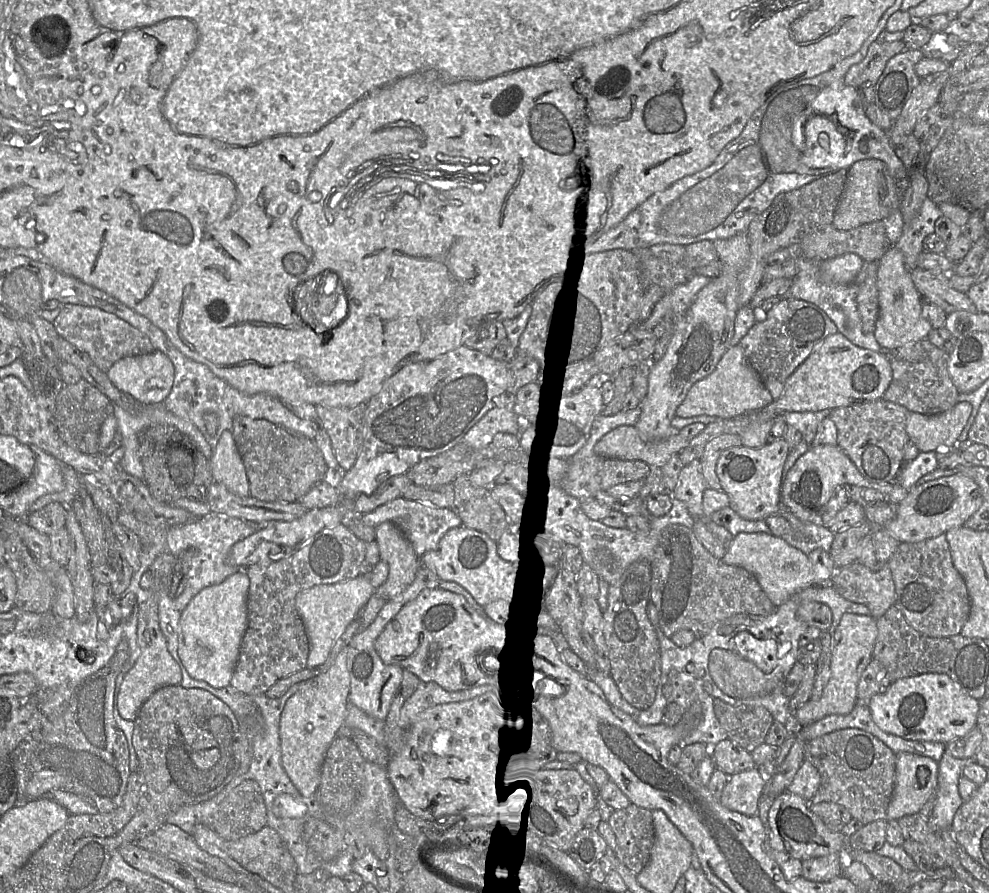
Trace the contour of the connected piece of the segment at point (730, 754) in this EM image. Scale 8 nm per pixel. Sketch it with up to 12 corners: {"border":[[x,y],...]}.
{"border":[[729,739],[711,750],[716,769],[729,777],[757,768],[751,753]]}

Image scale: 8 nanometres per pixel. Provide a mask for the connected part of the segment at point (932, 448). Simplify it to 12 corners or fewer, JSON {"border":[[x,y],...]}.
{"border":[[909,411],[906,433],[920,452],[954,448],[972,412]]}

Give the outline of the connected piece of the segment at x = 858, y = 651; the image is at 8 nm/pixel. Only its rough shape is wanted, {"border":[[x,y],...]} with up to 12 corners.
{"border":[[846,613],[832,636],[819,700],[794,715],[803,726],[857,704],[873,659],[876,619]]}

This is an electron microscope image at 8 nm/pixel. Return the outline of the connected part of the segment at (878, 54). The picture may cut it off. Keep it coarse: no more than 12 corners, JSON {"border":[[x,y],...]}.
{"border":[[902,40],[874,41],[864,59],[852,65],[845,84],[865,105],[887,62],[903,52]]}

